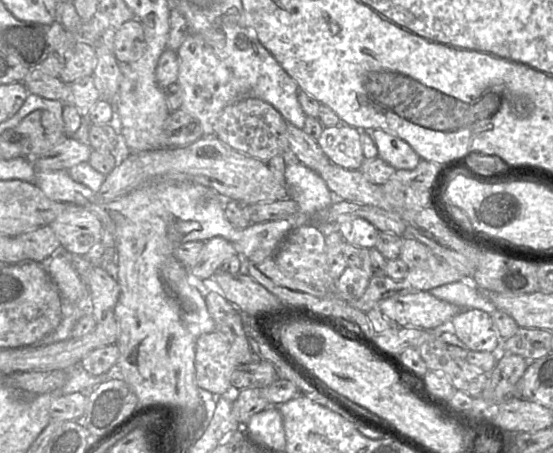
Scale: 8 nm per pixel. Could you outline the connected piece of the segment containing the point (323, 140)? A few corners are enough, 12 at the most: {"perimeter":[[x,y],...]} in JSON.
{"perimeter":[[324,127],[316,141],[333,164],[359,170],[359,129]]}

